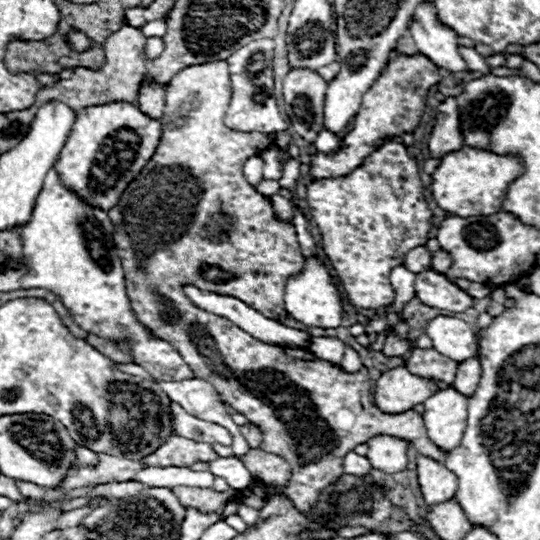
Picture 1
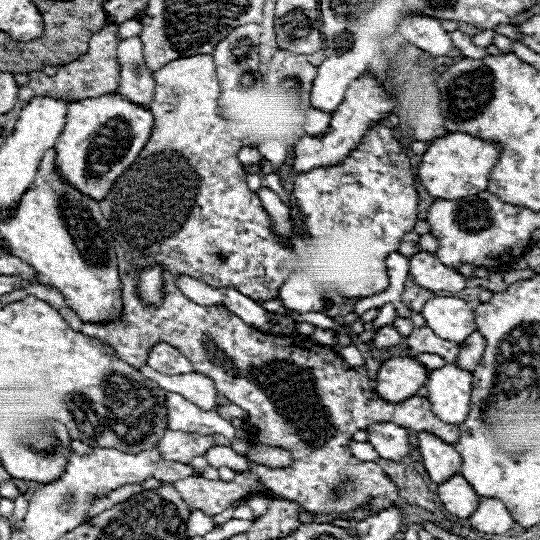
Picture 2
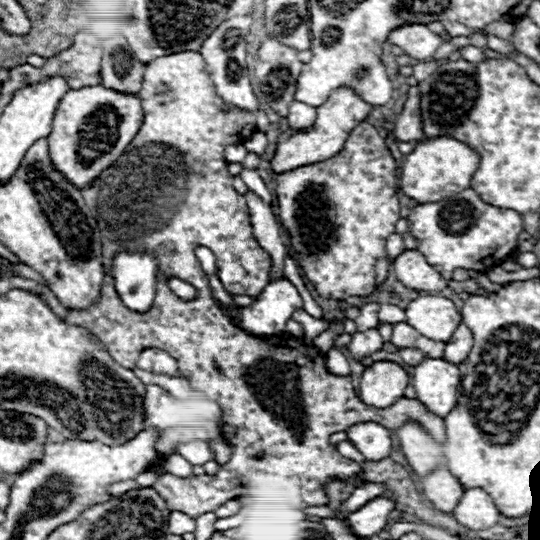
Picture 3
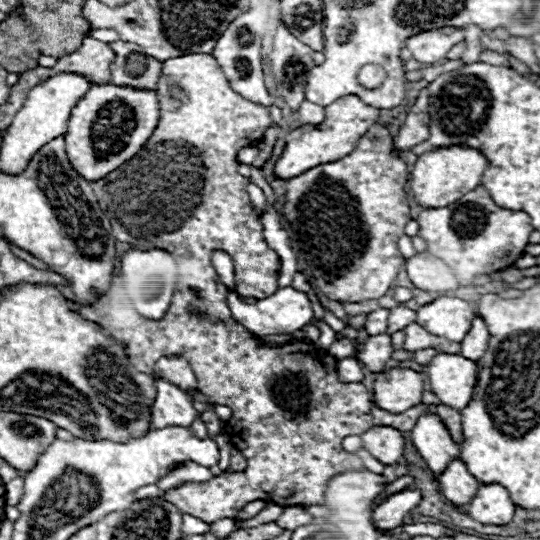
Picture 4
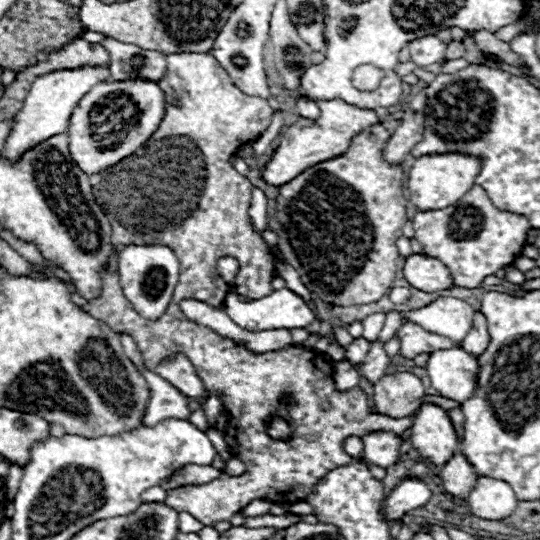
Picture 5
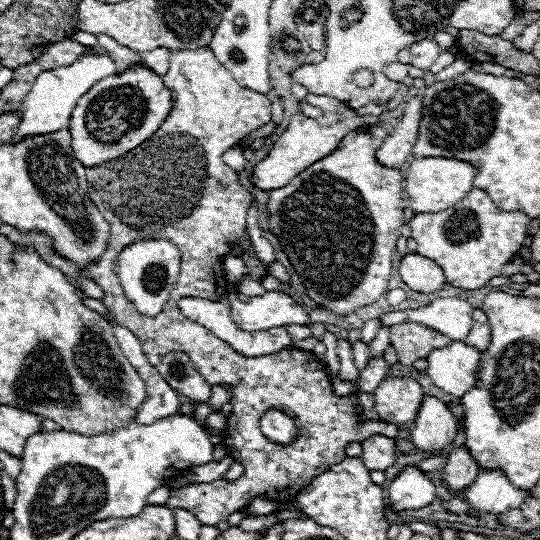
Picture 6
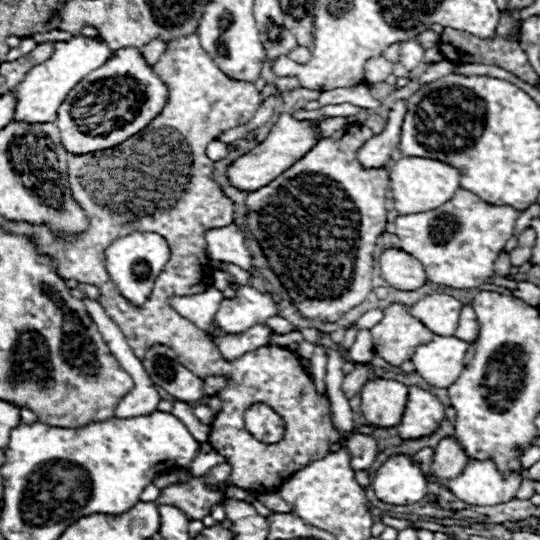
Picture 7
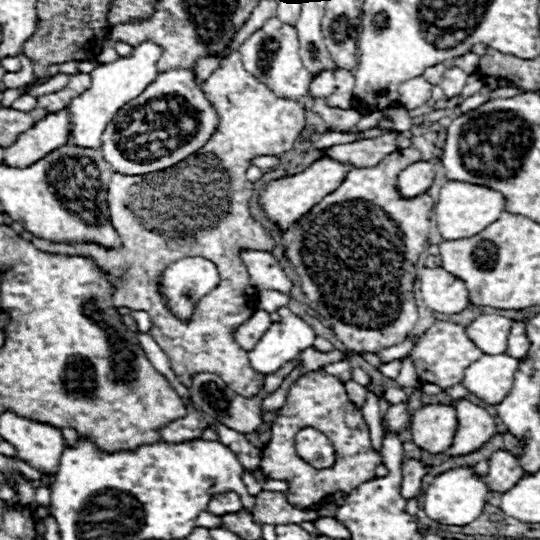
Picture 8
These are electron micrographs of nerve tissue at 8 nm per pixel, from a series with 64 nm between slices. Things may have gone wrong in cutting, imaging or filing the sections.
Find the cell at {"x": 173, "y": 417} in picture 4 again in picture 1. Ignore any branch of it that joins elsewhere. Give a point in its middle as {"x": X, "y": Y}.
{"x": 200, "y": 432}

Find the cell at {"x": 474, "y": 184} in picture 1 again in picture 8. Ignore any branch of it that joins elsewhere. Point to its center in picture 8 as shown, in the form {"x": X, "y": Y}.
{"x": 463, "y": 210}

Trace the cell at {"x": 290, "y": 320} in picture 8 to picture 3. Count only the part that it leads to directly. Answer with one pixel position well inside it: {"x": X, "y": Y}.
{"x": 280, "y": 300}

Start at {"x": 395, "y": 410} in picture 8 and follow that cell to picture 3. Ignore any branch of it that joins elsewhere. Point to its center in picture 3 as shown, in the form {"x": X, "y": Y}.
{"x": 365, "y": 344}

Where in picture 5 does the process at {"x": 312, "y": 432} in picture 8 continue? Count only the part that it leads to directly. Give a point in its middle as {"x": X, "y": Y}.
{"x": 280, "y": 428}

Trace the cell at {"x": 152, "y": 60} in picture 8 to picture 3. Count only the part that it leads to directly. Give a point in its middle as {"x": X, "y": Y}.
{"x": 32, "y": 110}

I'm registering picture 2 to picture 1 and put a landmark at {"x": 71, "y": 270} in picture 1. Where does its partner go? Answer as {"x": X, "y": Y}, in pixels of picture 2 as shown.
{"x": 67, "y": 270}

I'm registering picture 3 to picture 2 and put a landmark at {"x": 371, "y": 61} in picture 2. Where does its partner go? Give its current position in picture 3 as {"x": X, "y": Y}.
{"x": 358, "y": 59}

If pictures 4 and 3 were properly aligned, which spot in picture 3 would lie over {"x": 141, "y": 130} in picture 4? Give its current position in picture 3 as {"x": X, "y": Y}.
{"x": 128, "y": 127}

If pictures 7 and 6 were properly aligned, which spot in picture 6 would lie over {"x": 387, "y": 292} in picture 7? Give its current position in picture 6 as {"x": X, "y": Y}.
{"x": 400, "y": 295}

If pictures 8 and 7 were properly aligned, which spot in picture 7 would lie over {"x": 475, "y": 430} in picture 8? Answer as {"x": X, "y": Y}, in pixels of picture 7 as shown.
{"x": 424, "y": 409}

